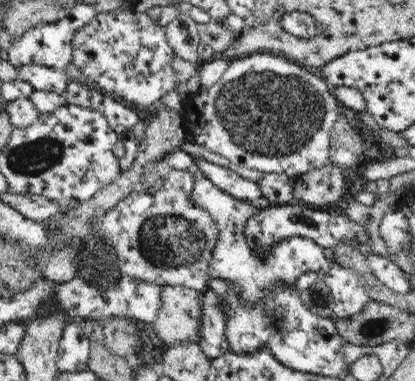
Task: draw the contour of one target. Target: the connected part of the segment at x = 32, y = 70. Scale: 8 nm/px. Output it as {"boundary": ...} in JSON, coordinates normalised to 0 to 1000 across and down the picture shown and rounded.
{"boundary":[[[60,171],[43,178],[48,210],[67,218],[80,236],[116,239],[152,252],[173,218],[157,181],[135,181],[89,171]]]}

